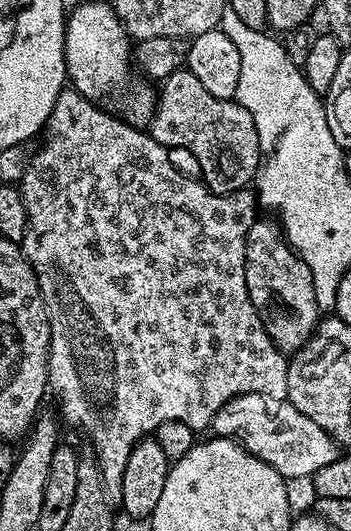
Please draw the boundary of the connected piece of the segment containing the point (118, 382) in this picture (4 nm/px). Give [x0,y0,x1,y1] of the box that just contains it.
[19,85,289,501]

